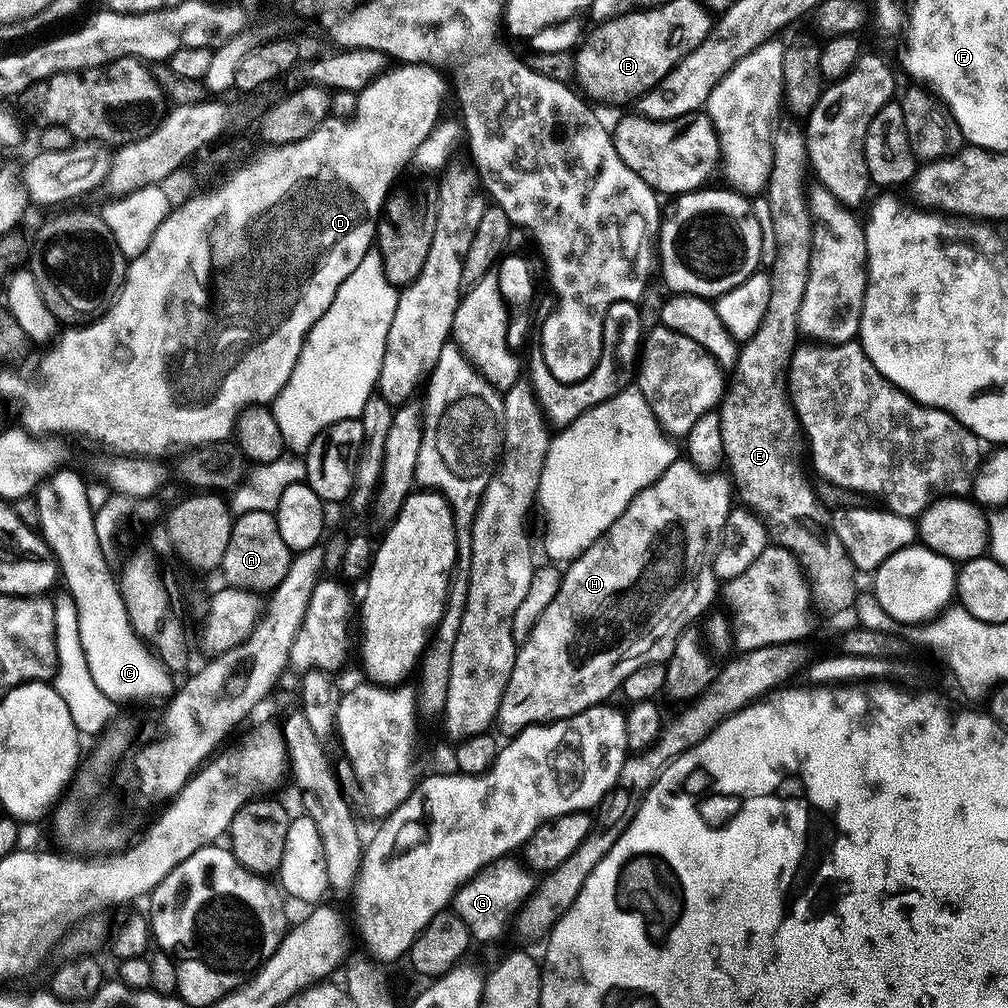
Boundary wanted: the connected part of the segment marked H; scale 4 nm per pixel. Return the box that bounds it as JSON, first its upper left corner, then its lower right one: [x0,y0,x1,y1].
[496,458,734,737]

